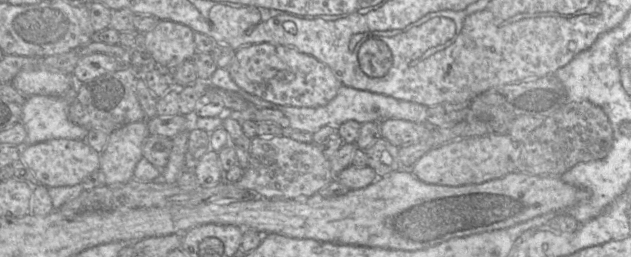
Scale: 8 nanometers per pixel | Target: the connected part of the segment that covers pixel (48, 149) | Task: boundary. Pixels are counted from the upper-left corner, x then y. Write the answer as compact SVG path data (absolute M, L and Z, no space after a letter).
M51 139L21 148L20 160L32 171L38 183L47 188L75 186L99 169L100 153L85 140Z

